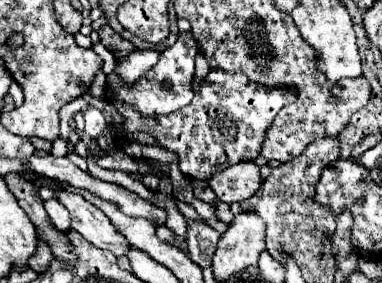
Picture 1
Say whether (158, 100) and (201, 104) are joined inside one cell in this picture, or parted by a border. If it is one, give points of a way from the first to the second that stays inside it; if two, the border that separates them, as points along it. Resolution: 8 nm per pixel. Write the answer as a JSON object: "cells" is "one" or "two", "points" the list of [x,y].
{"cells":"two","points":[[117,93],[119,100],[125,104],[132,104],[145,116],[155,117],[172,114],[174,111],[183,109],[192,102],[192,81],[195,76]]}

